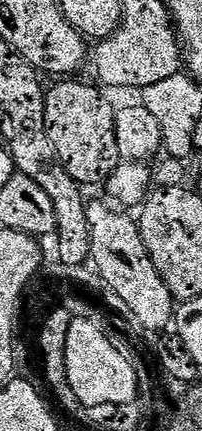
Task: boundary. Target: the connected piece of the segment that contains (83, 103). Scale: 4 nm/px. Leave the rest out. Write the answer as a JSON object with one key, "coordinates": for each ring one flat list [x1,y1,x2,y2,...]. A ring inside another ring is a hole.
{"coordinates":[[61,80,58,86,49,86,46,96,46,128,49,132,51,144,54,145,55,152,62,162,63,168,82,187,97,186,108,183,109,177,113,174,113,169,122,161,119,152,119,144,115,140,115,106,112,106,96,85,88,86,85,82,73,82,77,80]]}

